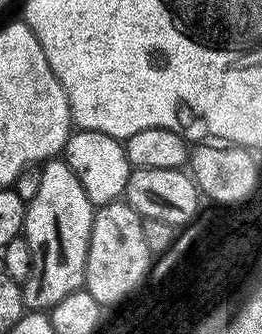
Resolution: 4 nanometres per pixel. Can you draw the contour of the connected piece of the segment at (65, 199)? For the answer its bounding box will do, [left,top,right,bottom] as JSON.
[21,158,95,313]

